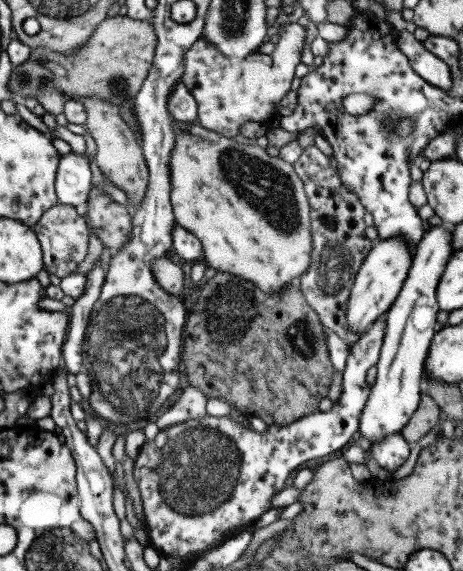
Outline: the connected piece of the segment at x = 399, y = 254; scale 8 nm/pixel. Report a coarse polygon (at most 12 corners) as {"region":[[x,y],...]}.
{"region":[[381,238],[355,277],[347,328],[362,337],[392,307],[413,262]]}

